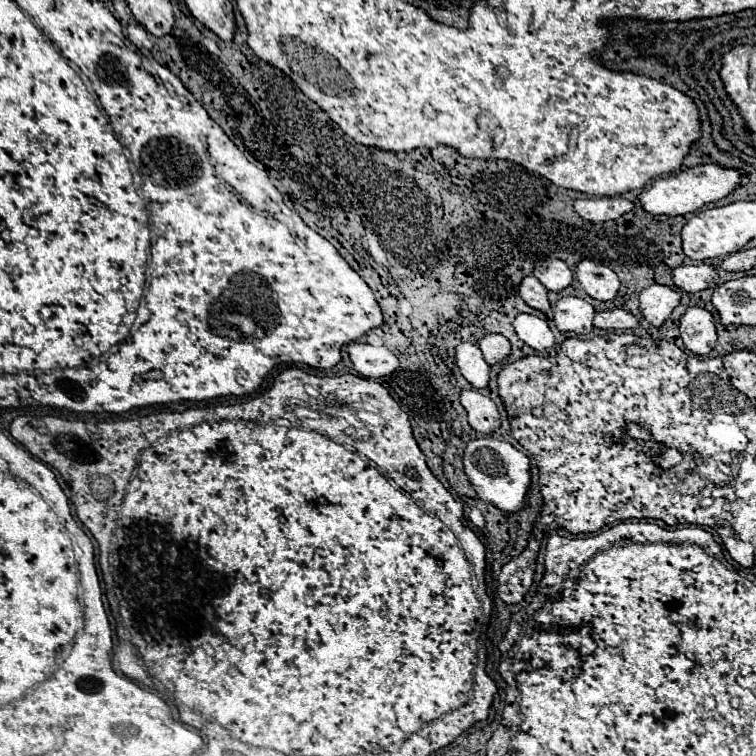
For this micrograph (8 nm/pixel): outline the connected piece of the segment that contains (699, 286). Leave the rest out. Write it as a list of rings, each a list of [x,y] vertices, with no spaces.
[[[696,262],[696,264],[688,264],[688,266],[678,266],[672,276],[674,276],[676,288],[686,290],[686,292],[706,290],[706,288],[714,286],[714,284],[720,280],[718,272],[716,272],[710,264],[706,264],[706,262]]]

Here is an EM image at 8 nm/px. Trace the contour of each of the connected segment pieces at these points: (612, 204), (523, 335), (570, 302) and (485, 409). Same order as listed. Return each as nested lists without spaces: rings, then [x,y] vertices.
[[[614,196],[614,198],[584,198],[574,202],[574,210],[590,222],[608,222],[624,216],[634,208],[634,202]]]
[[[518,314],[514,318],[514,330],[518,338],[524,340],[536,352],[544,352],[554,346],[554,336],[548,328],[548,322],[534,314]]]
[[[566,296],[566,298],[560,298],[554,308],[554,324],[558,330],[588,334],[594,328],[592,324],[594,314],[596,312],[590,302],[576,296]]]
[[[462,390],[460,402],[468,414],[468,422],[476,432],[490,434],[500,428],[500,414],[496,404],[478,390]]]

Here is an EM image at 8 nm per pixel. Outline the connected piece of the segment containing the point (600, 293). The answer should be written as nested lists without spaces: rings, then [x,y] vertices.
[[[582,260],[576,266],[576,276],[580,286],[594,298],[594,300],[614,300],[620,280],[616,272],[612,272],[608,266],[596,264],[592,260]]]

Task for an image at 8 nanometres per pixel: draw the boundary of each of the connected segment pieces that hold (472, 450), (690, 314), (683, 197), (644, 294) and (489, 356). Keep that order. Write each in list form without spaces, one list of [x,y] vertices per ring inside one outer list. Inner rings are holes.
[[[490,436],[470,440],[464,452],[464,472],[484,502],[490,502],[506,512],[516,512],[524,508],[524,494],[530,484],[530,460],[510,442]]]
[[[688,308],[680,318],[680,336],[692,354],[710,354],[718,340],[712,314],[704,308]]]
[[[700,164],[688,170],[680,170],[676,176],[658,178],[652,186],[648,186],[638,196],[638,200],[642,202],[642,208],[650,214],[678,216],[678,214],[696,212],[704,204],[726,198],[730,192],[734,192],[740,186],[740,180],[742,180],[742,172],[736,168],[726,168],[722,164]]]
[[[652,284],[640,292],[640,312],[654,326],[662,326],[678,304],[680,292],[662,284]]]
[[[486,334],[484,338],[480,338],[478,346],[484,352],[484,358],[490,366],[506,360],[510,354],[510,342],[502,334]]]

